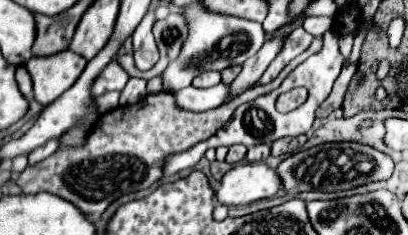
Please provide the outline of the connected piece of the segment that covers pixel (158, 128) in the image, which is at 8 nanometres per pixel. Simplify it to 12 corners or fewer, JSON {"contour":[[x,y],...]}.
{"contour":[[274,81],[206,113],[150,93],[108,111],[80,147],[28,165],[16,183],[100,217],[148,189],[166,157],[212,137]]}

